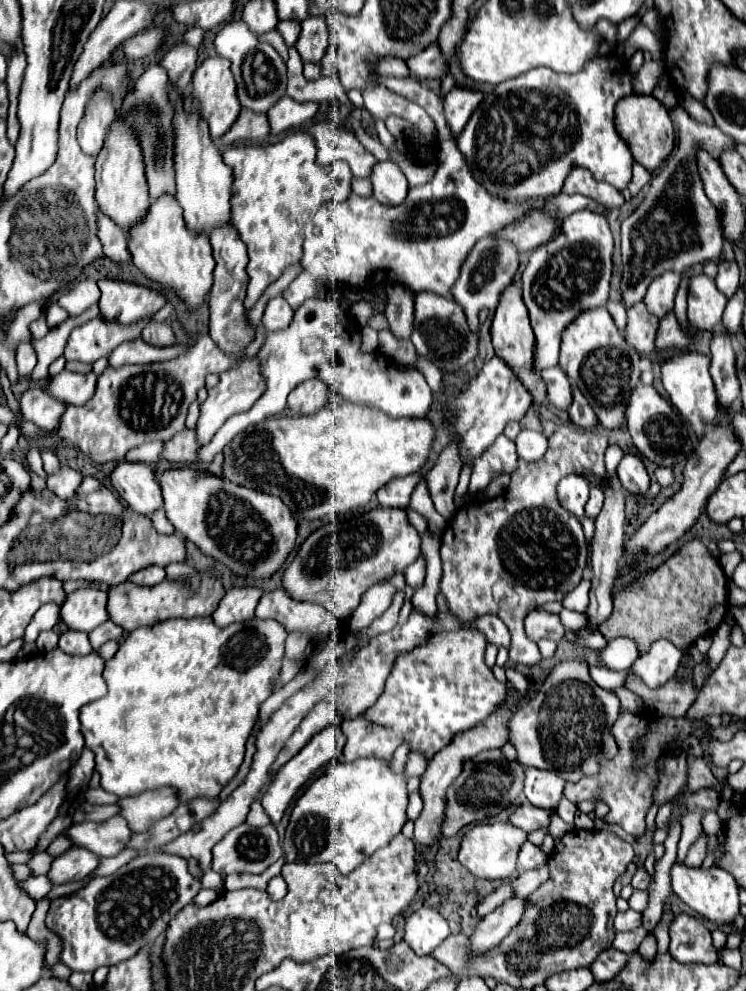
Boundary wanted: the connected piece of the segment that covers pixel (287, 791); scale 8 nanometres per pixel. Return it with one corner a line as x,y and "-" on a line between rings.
329,725
329,727
325,727
321,733
317,733
289,763
285,763
283,767
279,767
279,769
275,771
275,775
273,775
273,779
271,779
271,785
265,787
263,797
261,797
261,805
263,805
265,813
271,817
271,821
273,821
275,825
281,821
281,817
283,817
283,813
285,813
289,801
291,801
293,795
299,791
299,787
303,787
319,767
337,761
337,759
341,757
341,753
343,753
343,745
345,745
345,735
343,735
341,727
339,727
339,725

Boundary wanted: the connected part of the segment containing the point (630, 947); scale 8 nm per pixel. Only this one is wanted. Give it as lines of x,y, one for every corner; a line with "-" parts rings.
639,927
639,929
629,931
629,933
617,933
615,939
613,939
613,947
629,955
629,953
637,951
637,947
639,947
639,943
643,941
645,933
647,933
645,927

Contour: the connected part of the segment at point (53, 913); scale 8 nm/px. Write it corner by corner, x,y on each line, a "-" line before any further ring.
157,851
131,859
109,877
91,879
71,895
53,899
45,923
63,937
61,963
73,971
93,973
97,967
113,967
151,945
199,889
201,883
191,877
183,857

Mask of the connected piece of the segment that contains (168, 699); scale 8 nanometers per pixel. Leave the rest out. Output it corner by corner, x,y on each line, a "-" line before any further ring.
211,617
169,619
129,633
117,653
105,663
103,679
109,693
81,709
81,733
85,747
95,753
95,771
101,775
101,787
117,797
173,787
179,803
197,797
217,797
239,771
259,707
273,693
271,679
281,669
285,637
285,629
271,619
251,619
221,629

